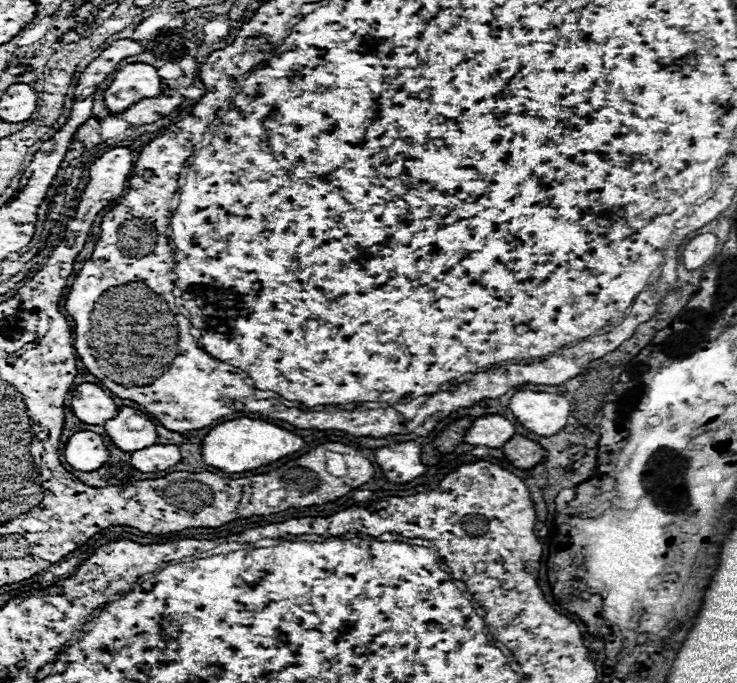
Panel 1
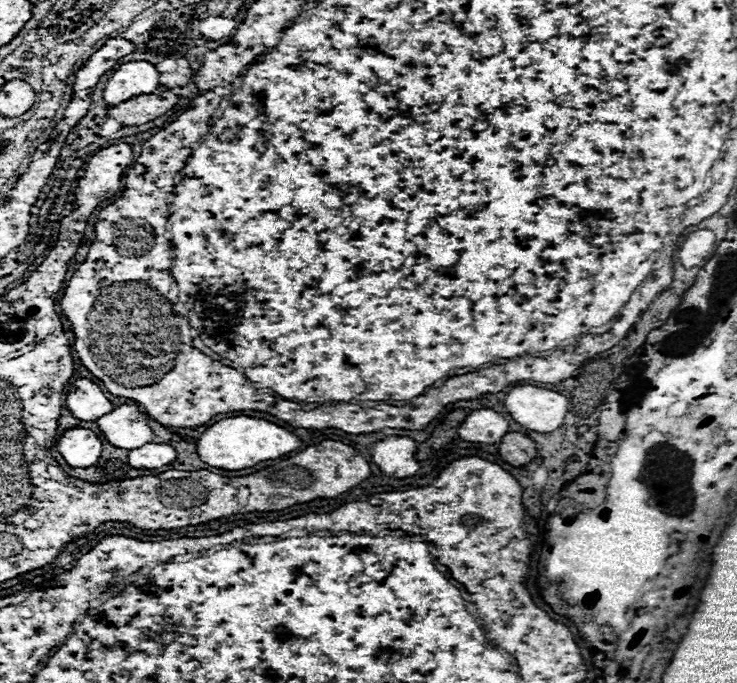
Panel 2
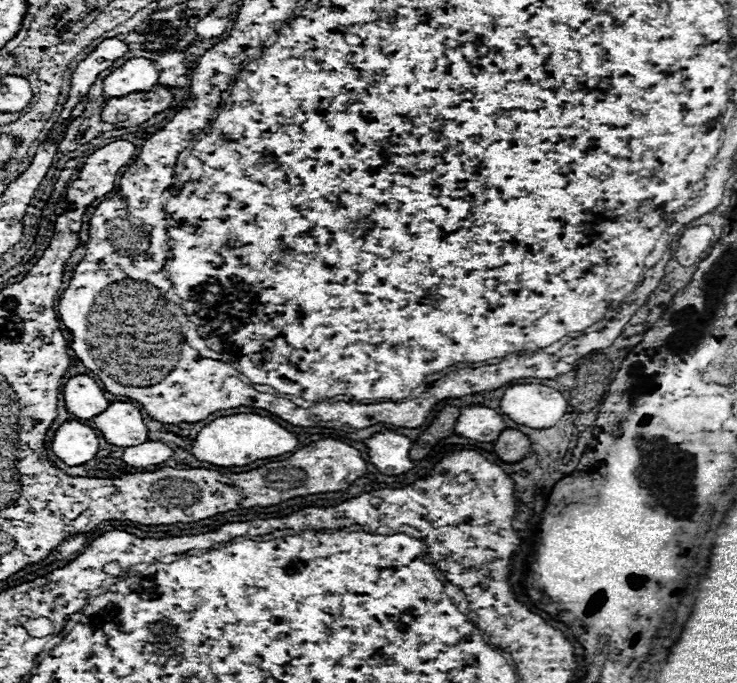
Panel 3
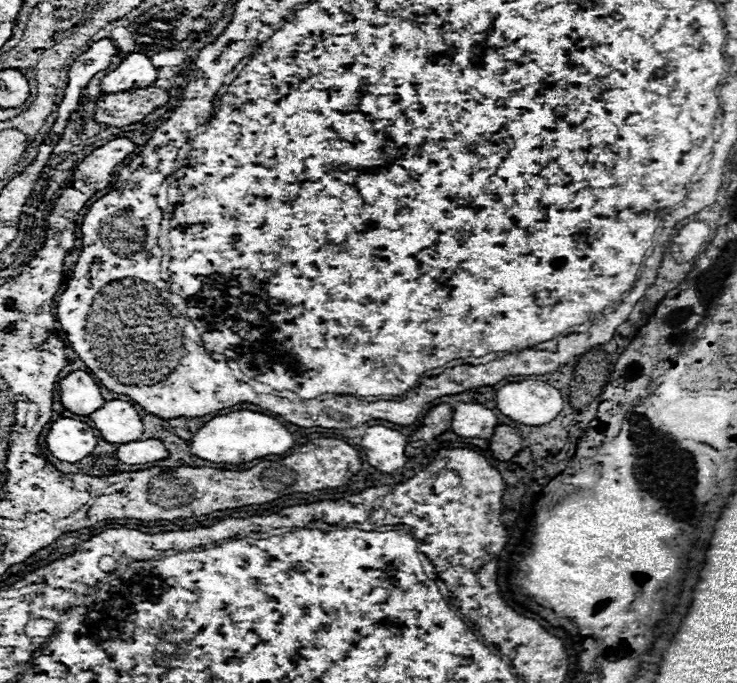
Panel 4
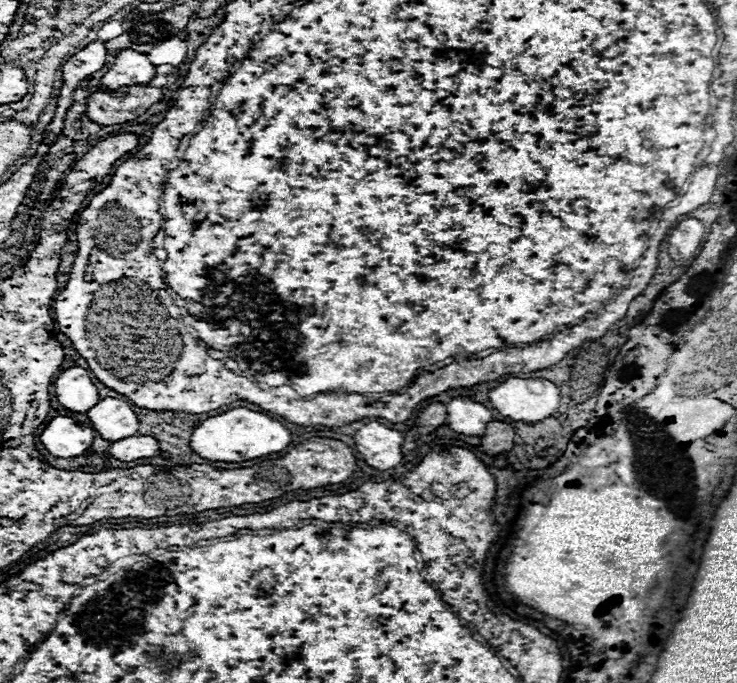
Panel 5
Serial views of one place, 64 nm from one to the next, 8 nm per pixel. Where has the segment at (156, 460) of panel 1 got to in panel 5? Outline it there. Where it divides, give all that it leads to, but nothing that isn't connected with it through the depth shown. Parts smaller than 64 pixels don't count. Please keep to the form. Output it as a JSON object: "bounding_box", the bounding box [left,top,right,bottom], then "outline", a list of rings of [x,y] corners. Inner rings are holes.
{"bounding_box":[110,436,160,462],"outline":[[[130,436],[124,440],[112,442],[110,446],[110,456],[122,462],[132,462],[140,458],[158,456],[158,454],[160,454],[160,446],[158,446],[158,440],[154,440],[152,436]]]}

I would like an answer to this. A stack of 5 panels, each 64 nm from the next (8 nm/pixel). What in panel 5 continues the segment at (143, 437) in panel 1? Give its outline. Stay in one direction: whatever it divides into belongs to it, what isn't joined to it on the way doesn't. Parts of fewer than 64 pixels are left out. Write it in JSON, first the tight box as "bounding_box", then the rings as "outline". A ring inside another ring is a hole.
{"bounding_box":[86,398,138,442],"outline":[[[104,398],[90,412],[86,412],[86,416],[94,424],[94,430],[108,442],[138,434],[138,418],[128,402]]]}

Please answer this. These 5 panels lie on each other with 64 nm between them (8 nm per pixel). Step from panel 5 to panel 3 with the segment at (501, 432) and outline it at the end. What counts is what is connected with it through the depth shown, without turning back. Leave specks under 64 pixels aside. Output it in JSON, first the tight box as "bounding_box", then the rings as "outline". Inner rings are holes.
{"bounding_box":[494,428,532,462],"outline":[[[506,428],[494,442],[494,450],[498,458],[504,462],[520,462],[524,456],[532,452],[532,442],[522,432]]]}

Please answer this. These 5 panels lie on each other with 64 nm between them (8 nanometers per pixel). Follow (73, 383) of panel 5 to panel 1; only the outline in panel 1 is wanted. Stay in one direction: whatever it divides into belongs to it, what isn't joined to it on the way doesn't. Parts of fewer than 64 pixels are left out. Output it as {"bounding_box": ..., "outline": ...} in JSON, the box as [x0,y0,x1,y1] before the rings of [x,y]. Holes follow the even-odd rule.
{"bounding_box":[70,384,118,426],"outline":[[[80,384],[70,394],[70,408],[84,424],[102,426],[118,414],[114,400],[96,384]]]}

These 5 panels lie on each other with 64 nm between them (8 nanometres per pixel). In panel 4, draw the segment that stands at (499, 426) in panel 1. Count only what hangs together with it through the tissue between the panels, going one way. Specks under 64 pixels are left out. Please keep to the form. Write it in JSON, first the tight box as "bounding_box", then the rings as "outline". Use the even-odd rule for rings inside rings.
{"bounding_box":[452,404,500,440],"outline":[[[456,404],[452,430],[464,438],[482,438],[488,440],[494,434],[494,428],[500,424],[498,416],[482,404]]]}

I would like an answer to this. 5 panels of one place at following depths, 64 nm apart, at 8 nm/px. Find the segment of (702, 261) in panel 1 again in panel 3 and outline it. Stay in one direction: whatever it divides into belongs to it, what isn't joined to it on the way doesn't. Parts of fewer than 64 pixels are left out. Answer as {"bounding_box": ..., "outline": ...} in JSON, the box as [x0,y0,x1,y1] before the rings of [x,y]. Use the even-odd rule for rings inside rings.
{"bounding_box":[674,226,714,266],"outline":[[[696,226],[684,230],[684,234],[678,238],[678,246],[674,250],[674,256],[680,264],[692,266],[698,264],[708,250],[714,244],[714,232],[710,226]]]}

